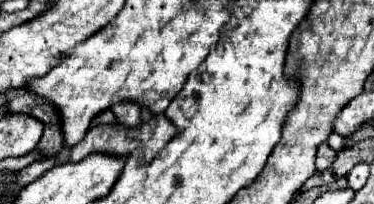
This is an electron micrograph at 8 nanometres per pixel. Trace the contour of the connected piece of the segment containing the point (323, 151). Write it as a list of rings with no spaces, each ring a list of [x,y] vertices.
[[[321,144],[319,146],[319,152],[317,152],[317,170],[319,172],[323,172],[323,170],[327,170],[331,164],[333,164],[333,160],[335,160],[335,150],[329,146],[329,144]]]

